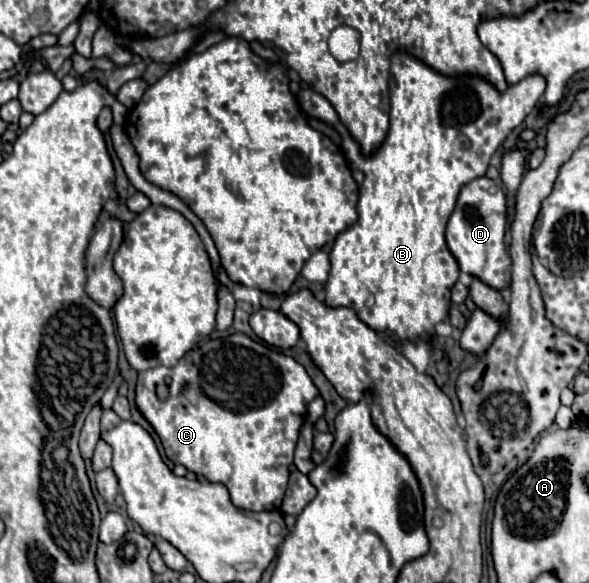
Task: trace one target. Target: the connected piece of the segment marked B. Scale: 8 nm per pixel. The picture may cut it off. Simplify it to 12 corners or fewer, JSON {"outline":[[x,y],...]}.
{"outline":[[407,52],[365,158],[325,98],[309,116],[365,172],[331,250],[325,306],[431,342],[459,266],[463,184],[541,100]]}

